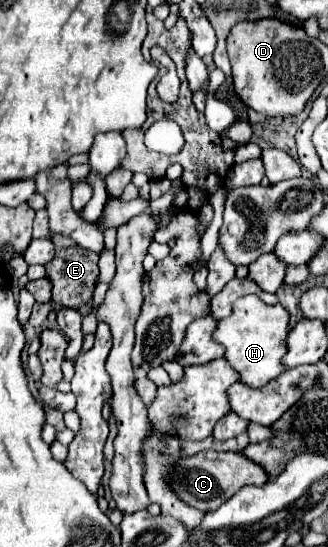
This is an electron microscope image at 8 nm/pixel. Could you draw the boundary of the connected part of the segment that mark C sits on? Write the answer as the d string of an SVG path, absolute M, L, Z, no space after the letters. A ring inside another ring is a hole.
M204 450L194 456L184 456L178 466L174 466L170 478L170 488L182 498L182 502L188 502L188 506L198 508L202 512L218 510L228 498L232 498L242 486L254 484L262 486L268 482L268 476L264 470L250 462L242 452L216 452L216 450Z

